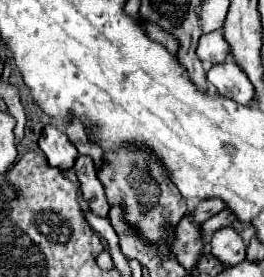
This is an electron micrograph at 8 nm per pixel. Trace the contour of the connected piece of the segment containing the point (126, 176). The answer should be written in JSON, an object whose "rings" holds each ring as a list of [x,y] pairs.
{"rings":[[[103,149],[103,163],[97,177],[105,187],[109,205],[125,205],[125,221],[129,221],[141,237],[155,245],[157,241],[169,241],[171,245],[175,227],[187,213],[187,203],[181,193],[177,193],[177,187],[169,181],[169,177],[165,177],[165,169],[161,169],[157,157],[145,153],[145,149],[119,149],[117,153]]]}

